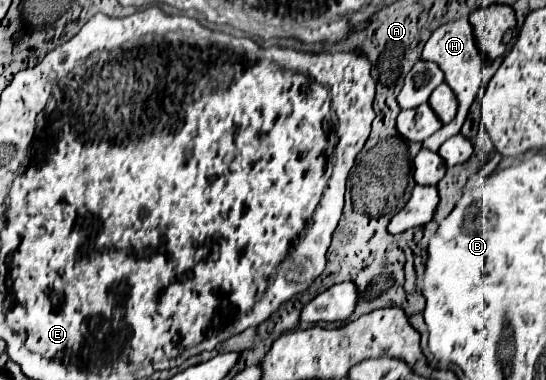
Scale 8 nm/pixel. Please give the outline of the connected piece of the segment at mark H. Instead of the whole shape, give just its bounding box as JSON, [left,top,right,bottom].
[423,18,487,152]

